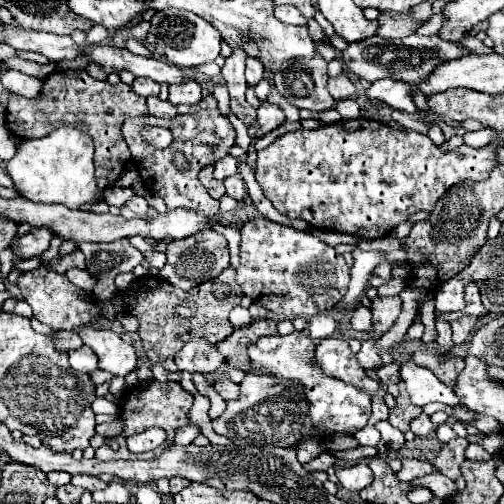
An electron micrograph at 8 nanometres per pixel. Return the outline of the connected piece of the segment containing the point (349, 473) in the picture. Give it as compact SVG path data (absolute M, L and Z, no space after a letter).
M366 464L338 468L336 476L338 476L340 486L350 490L350 492L360 492L366 486L370 486L370 482L372 482L372 470Z

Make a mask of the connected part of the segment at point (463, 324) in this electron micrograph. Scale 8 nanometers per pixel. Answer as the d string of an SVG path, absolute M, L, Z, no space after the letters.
M462 316L456 322L452 322L452 340L454 344L464 344L468 336L474 332L478 318L476 316Z

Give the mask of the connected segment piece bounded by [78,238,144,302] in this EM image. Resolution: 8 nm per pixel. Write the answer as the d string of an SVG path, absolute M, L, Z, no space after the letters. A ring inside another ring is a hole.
M128 238L116 240L116 242L95 243L81 242L78 248L86 256L86 270L94 276L98 276L98 284L92 290L92 294L104 302L110 300L116 294L114 278L122 272L132 272L142 260L142 252L136 250Z

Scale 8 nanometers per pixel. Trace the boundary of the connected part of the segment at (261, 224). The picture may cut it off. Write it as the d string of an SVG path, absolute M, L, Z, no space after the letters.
M268 218L246 222L240 228L240 236L236 282L242 286L242 294L252 298L252 302L288 320L296 316L310 320L320 312L332 310L336 302L344 298L350 278L348 266L344 258L320 238Z

